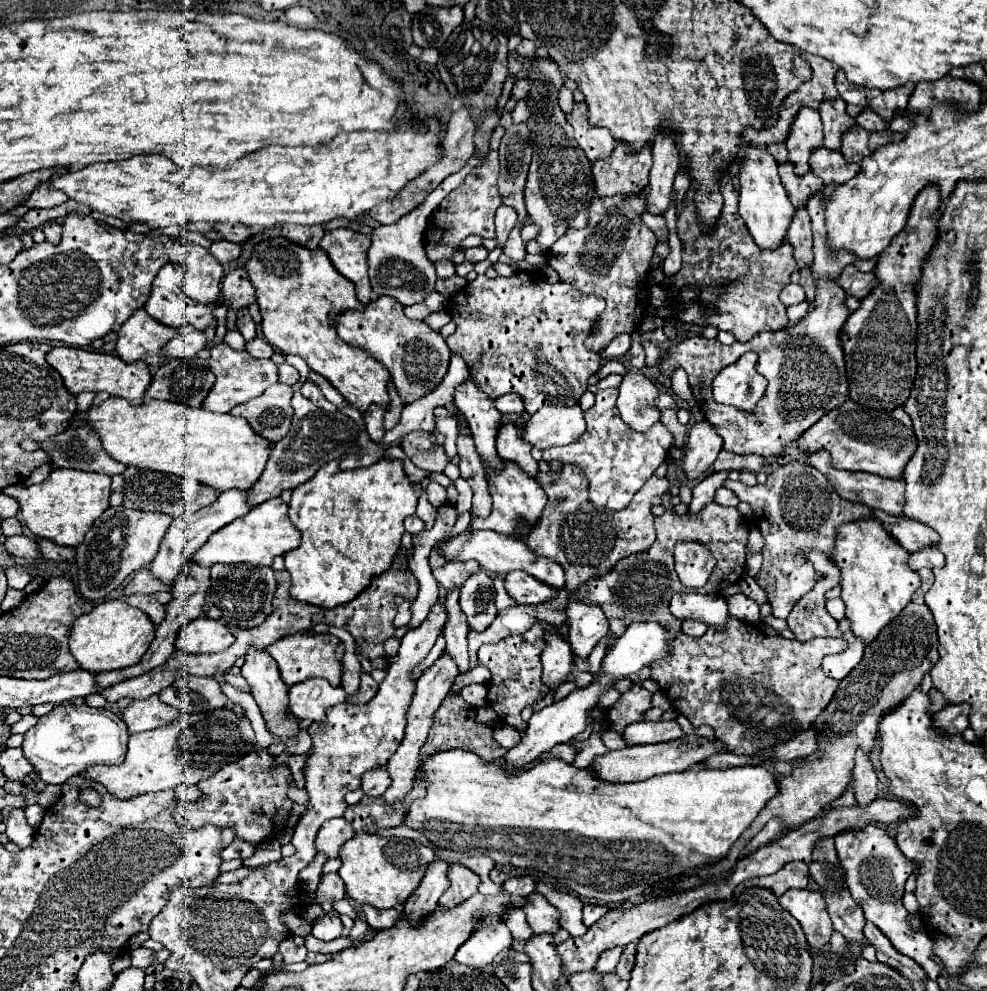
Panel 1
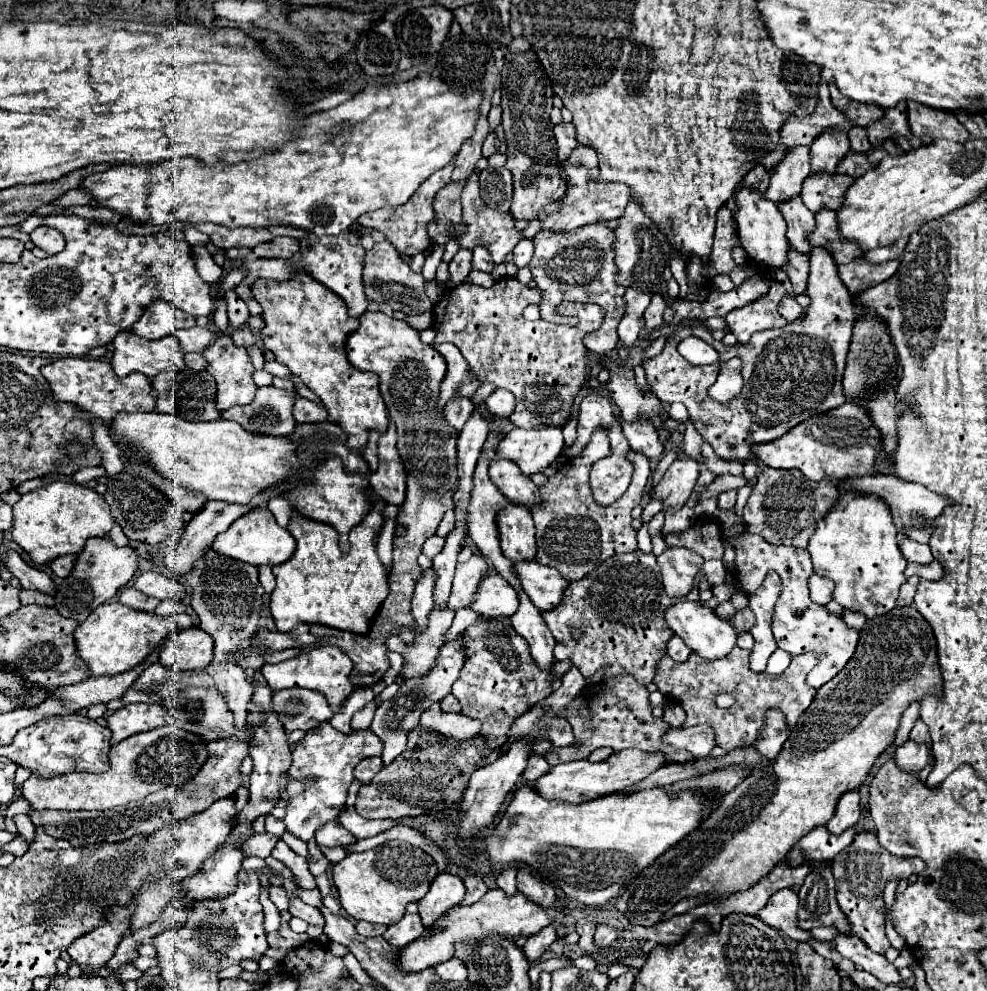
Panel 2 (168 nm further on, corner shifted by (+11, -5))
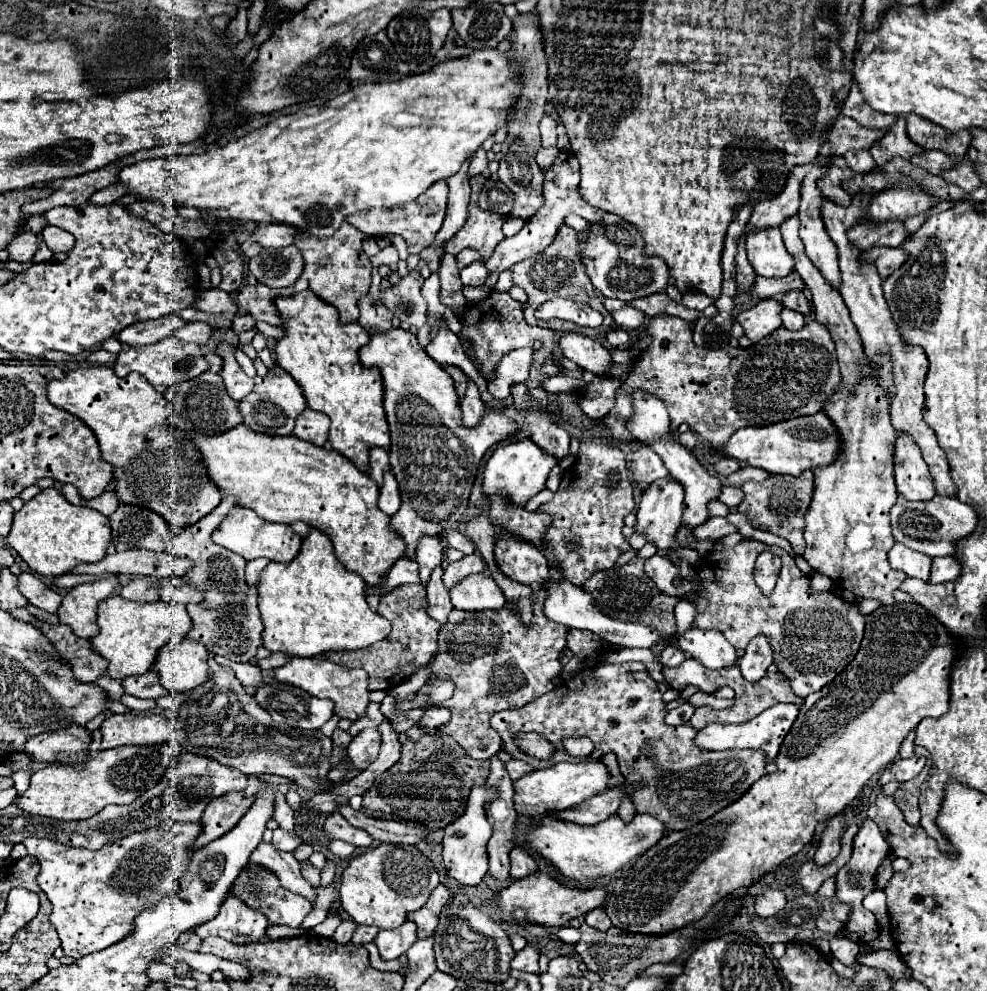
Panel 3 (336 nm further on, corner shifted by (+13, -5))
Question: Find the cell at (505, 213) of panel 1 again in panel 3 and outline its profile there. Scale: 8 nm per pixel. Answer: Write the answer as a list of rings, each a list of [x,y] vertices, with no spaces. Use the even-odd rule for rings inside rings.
[[[475,262],[475,264],[471,264],[471,266],[467,266],[467,268],[463,268],[461,270],[461,282],[463,282],[463,286],[483,286],[485,284],[485,280],[487,280],[487,276],[489,276],[489,272],[485,270],[485,264],[483,262]]]

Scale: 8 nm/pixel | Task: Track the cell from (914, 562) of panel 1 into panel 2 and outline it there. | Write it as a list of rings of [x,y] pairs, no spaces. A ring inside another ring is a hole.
[[[937,560],[929,562],[929,564],[915,564],[911,562],[907,568],[905,568],[905,576],[919,576],[919,578],[925,578],[925,580],[939,580],[943,574],[943,568]]]

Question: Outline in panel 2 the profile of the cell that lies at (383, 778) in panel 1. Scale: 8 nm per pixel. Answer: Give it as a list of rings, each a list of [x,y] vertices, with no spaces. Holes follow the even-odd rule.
[[[373,756],[373,758],[365,758],[363,762],[359,762],[359,766],[355,768],[355,778],[361,784],[369,784],[373,780],[373,776],[383,768],[383,760],[381,756]]]

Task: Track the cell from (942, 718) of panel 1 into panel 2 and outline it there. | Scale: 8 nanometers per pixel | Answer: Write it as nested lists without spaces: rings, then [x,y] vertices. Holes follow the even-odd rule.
[[[907,740],[903,746],[897,746],[895,750],[895,760],[899,762],[899,766],[903,766],[903,770],[911,770],[911,772],[919,772],[923,770],[931,756],[929,756],[929,746],[927,744],[919,744],[913,740]]]

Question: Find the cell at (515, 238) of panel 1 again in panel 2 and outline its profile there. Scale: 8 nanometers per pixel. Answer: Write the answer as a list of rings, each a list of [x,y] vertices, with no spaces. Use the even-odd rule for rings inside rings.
[[[477,174],[475,178],[471,178],[471,182],[467,182],[467,186],[463,188],[463,221],[467,224],[465,233],[459,236],[459,244],[461,248],[473,250],[477,244],[485,244],[493,256],[495,264],[505,262],[505,256],[515,248],[515,244],[523,238],[523,234],[515,228],[515,218],[509,212],[499,212],[499,210],[491,210],[483,204],[481,196],[479,196],[479,180]]]

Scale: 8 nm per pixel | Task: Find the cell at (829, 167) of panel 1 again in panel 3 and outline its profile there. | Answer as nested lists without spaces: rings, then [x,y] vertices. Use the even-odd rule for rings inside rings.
[[[861,194],[861,196],[855,196],[851,206],[837,206],[835,202],[829,202],[825,200],[823,202],[823,220],[825,220],[825,228],[831,236],[831,240],[835,242],[837,250],[839,250],[839,268],[841,268],[841,284],[839,284],[839,294],[843,298],[843,302],[847,304],[849,312],[851,312],[851,320],[853,324],[857,326],[857,332],[861,336],[861,342],[863,342],[863,348],[865,348],[865,354],[869,358],[875,358],[877,354],[885,352],[891,356],[891,362],[893,362],[893,380],[895,380],[895,388],[897,388],[897,394],[893,396],[893,402],[891,402],[891,422],[893,422],[893,428],[897,434],[909,434],[915,444],[921,448],[921,454],[931,470],[931,478],[933,478],[933,484],[935,484],[935,492],[939,496],[957,496],[957,486],[955,482],[951,480],[949,476],[949,464],[947,464],[947,458],[945,458],[945,452],[939,448],[937,444],[937,438],[935,438],[935,432],[927,426],[927,422],[923,418],[919,418],[923,414],[923,408],[925,408],[925,392],[923,392],[923,382],[925,382],[925,376],[927,376],[927,370],[929,370],[929,362],[927,362],[927,356],[923,352],[921,346],[911,346],[907,344],[901,334],[897,332],[899,328],[895,326],[893,318],[891,318],[891,312],[887,308],[887,302],[883,298],[883,290],[881,290],[881,284],[883,280],[879,278],[877,270],[873,268],[873,264],[863,264],[859,262],[861,260],[861,250],[855,248],[849,238],[847,238],[847,232],[859,224],[861,220],[867,218],[867,200],[871,200],[869,196]]]

